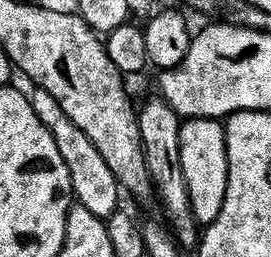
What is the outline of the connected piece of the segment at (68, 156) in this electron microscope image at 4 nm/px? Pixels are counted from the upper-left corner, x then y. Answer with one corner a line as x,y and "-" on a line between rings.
33,87
31,91
30,99
34,106
34,114
38,114
42,126
50,130
50,138
54,138
58,154
62,154
62,162
66,162
66,170
70,170
70,186
75,203
86,206
90,214
101,218
109,217
118,208
116,204
118,185
114,174
110,174
110,166
106,166
102,154
94,150
94,142
90,142
90,138
86,138
86,134
82,134
82,130
78,130
78,126
74,126
74,122
70,122
66,114
62,114
62,106
58,106
58,102
54,102
54,98
46,94
46,90

